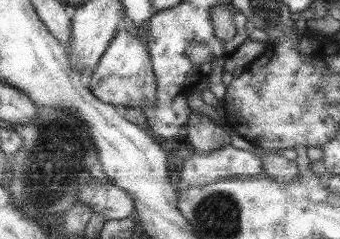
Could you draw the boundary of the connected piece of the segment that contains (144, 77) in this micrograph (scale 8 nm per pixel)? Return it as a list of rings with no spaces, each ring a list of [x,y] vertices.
[[[126,27],[121,28],[113,44],[102,58],[100,66],[91,75],[93,92],[106,103],[118,107],[143,108],[153,105],[159,99],[159,82],[152,62],[152,51],[148,47],[145,35],[137,37]]]

